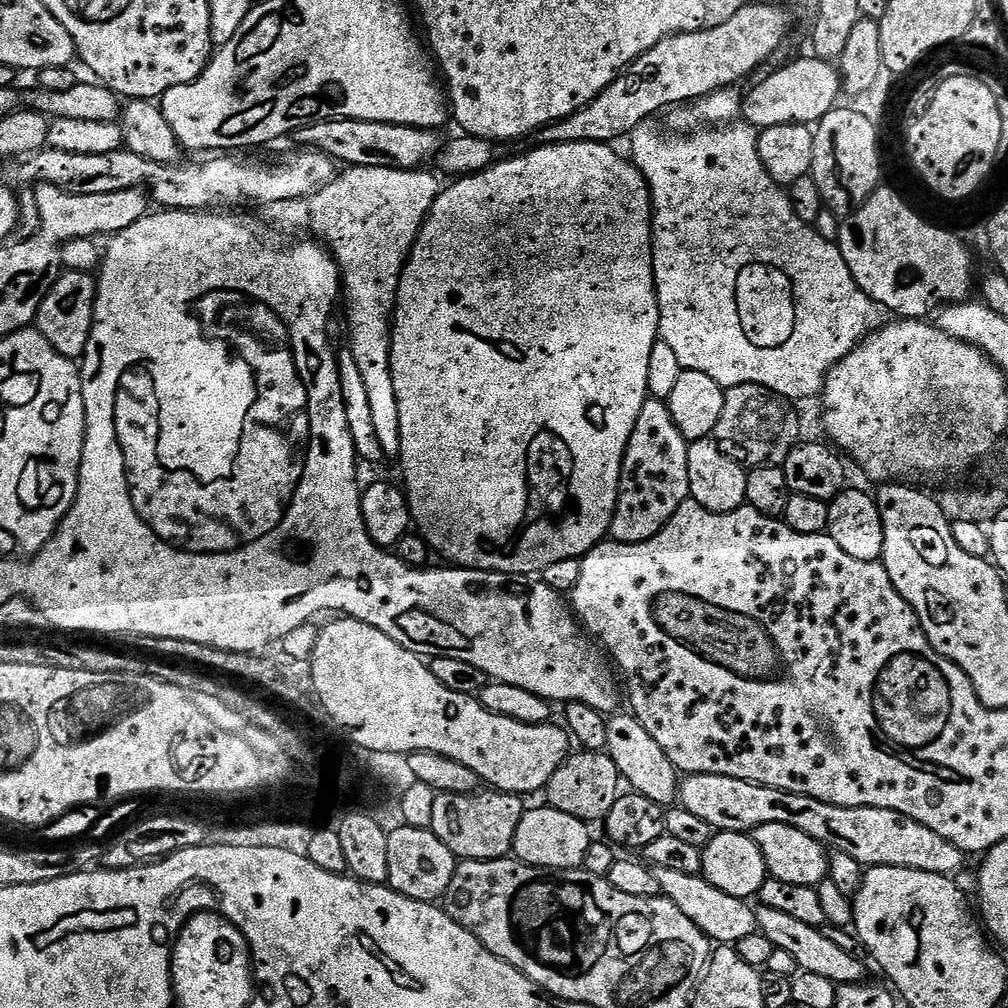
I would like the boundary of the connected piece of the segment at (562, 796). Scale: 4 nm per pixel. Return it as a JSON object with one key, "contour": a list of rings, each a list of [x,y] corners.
{"contour":[[[585,750],[573,751],[558,770],[550,778],[546,789],[547,807],[562,810],[562,814],[570,814],[585,822],[602,822],[606,814],[610,814],[610,806],[622,794],[622,777],[615,759],[607,751],[590,752]]]}

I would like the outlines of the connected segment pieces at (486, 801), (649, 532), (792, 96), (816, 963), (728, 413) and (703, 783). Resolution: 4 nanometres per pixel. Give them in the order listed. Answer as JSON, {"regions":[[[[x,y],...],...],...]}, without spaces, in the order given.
{"regions":[[[[477,790],[471,796],[442,792],[433,795],[430,827],[433,834],[462,860],[502,860],[512,852],[512,843],[526,805],[519,795],[495,790]]],[[[648,399],[642,406],[642,414],[638,414],[638,422],[634,422],[634,430],[630,434],[630,442],[624,451],[624,461],[620,471],[620,497],[616,500],[616,508],[612,512],[610,536],[617,544],[637,544],[646,542],[657,536],[674,518],[678,506],[690,498],[690,466],[688,465],[688,446],[690,441],[678,430],[674,418],[670,414],[667,403],[663,400]]],[[[815,56],[796,60],[772,73],[758,83],[741,101],[740,114],[743,121],[758,130],[773,128],[776,125],[806,124],[809,126],[819,123],[830,109],[837,105],[838,96],[842,94],[841,74],[839,69],[829,61]]],[[[762,906],[757,909],[756,921],[759,931],[775,948],[788,952],[796,960],[803,972],[818,974],[821,978],[830,978],[837,986],[842,984],[858,984],[865,979],[864,964],[853,953],[842,950],[842,946],[834,946],[825,938],[823,931],[799,922],[793,915],[785,914],[772,907]]],[[[757,384],[729,388],[724,394],[724,409],[714,433],[715,439],[745,469],[779,469],[802,440],[800,416],[792,408],[795,408],[793,401]]],[[[718,774],[688,776],[679,785],[678,800],[690,814],[710,822],[714,830],[721,832],[751,833],[752,829],[767,824],[794,826],[802,834],[810,834],[825,849],[850,854],[861,866],[890,866],[922,870],[939,876],[955,877],[964,868],[966,853],[954,842],[946,842],[934,834],[930,826],[914,822],[889,808],[847,808],[822,802],[802,794],[790,794],[786,790],[758,786],[742,782],[738,778],[726,778]]]]}

